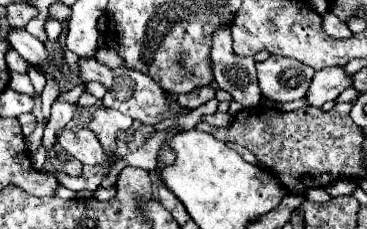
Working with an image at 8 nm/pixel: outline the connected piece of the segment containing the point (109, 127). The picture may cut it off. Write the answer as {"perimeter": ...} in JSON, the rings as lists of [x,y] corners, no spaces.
{"perimeter":[[[100,106],[94,110],[94,116],[92,116],[92,122],[88,128],[94,132],[107,156],[116,158],[118,132],[122,128],[130,128],[133,122],[134,120],[130,116],[124,116],[116,110]]]}

